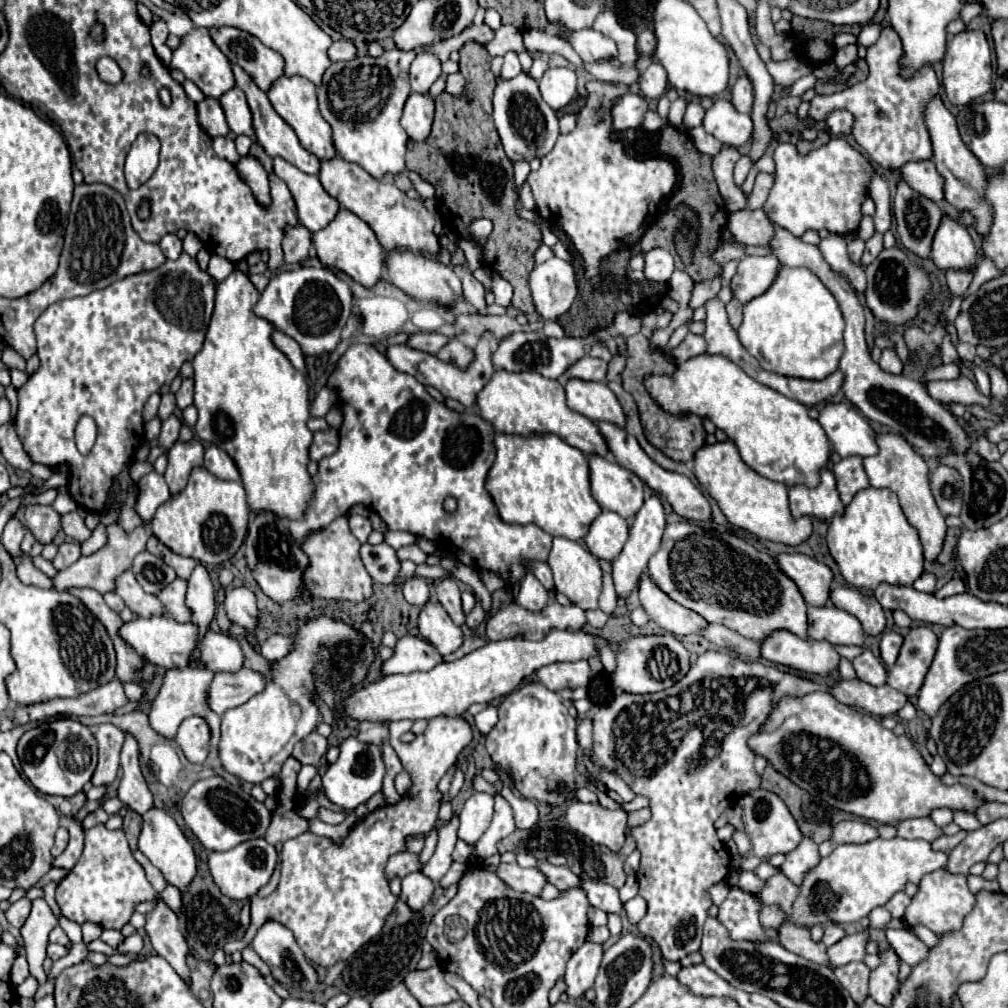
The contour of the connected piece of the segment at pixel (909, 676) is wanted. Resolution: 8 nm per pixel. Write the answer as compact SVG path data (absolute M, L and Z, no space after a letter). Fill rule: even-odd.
M927 626L911 628L903 638L903 646L895 666L889 670L887 684L905 696L919 692L925 674L933 662L937 650L937 636Z

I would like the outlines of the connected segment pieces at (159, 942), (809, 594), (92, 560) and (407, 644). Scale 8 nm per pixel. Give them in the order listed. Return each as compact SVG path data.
M163 900L157 902L157 908L147 914L147 926L145 926L153 950L163 956L173 970L189 984L189 966L185 962L187 958L187 942L183 934L179 932L179 920L177 916L167 908Z
M777 554L775 560L781 572L785 572L785 576L789 576L797 584L807 604L827 604L833 572L823 562L817 562L815 558L809 558L805 554Z
M107 526L105 530L107 530L107 544L101 550L97 550L95 554L81 556L69 568L57 572L55 578L53 578L53 588L55 590L61 592L61 590L69 590L69 588L93 588L93 590L97 590L101 594L113 592L115 590L115 578L121 576L121 572L125 572L127 568L131 568L133 558L139 552L145 550L147 538L151 536L151 532L145 526L139 526L129 534L121 526Z
M403 636L393 648L393 656L381 664L383 676L389 674L409 674L417 670L431 670L443 664L443 656L427 640L415 636Z

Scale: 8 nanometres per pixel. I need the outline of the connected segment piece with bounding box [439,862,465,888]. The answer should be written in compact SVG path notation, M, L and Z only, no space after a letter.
M453 862L451 868L449 868L449 872L441 878L439 888L449 888L451 884L455 884L455 882L463 876L463 872L465 872L465 864L461 864L461 862Z

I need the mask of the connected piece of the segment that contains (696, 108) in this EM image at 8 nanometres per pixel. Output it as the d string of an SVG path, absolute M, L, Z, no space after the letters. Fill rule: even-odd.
M689 102L689 104L687 104L685 118L683 118L683 124L685 124L687 128L701 126L701 122L703 122L703 114L705 114L705 110L703 110L699 104L693 104L693 102Z

